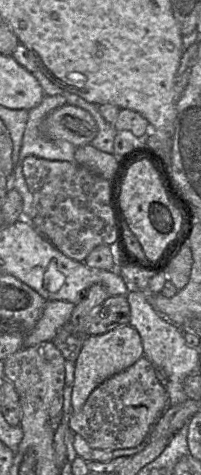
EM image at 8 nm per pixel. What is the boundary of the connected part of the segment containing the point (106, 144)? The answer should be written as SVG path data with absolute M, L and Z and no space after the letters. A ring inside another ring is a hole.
M66 90L62 91L64 93L64 98L67 100L67 103L72 104L74 106L78 106L88 111L96 121L98 133L90 144L100 151L113 154L113 144L116 135L116 130L114 129L112 124L110 124L103 118L103 116L99 112L99 105L87 102L80 96L72 94Z

